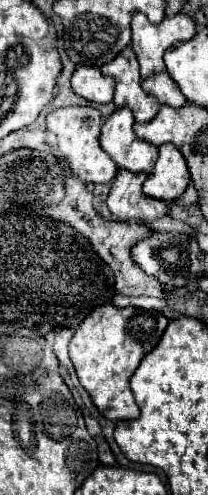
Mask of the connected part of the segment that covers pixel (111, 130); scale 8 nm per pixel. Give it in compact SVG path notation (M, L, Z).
M122 107L114 111L102 125L100 147L120 169L132 173L150 173L156 165L158 147L138 141L138 137L134 137L132 125L134 117L130 109Z

